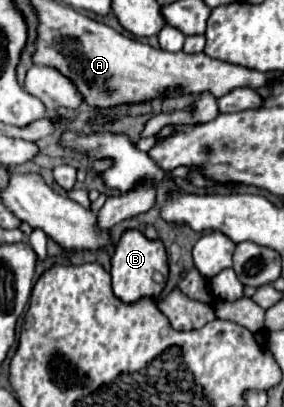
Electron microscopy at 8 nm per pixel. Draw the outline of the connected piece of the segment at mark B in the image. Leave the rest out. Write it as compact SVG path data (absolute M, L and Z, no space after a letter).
M127 230L121 238L121 242L115 246L115 252L111 256L111 276L113 276L113 294L125 302L125 304L133 304L141 298L151 298L157 300L165 288L165 284L157 284L153 280L155 272L159 272L163 278L167 278L169 274L169 266L167 266L167 254L165 254L165 246L155 240L147 240L141 232L137 230Z

